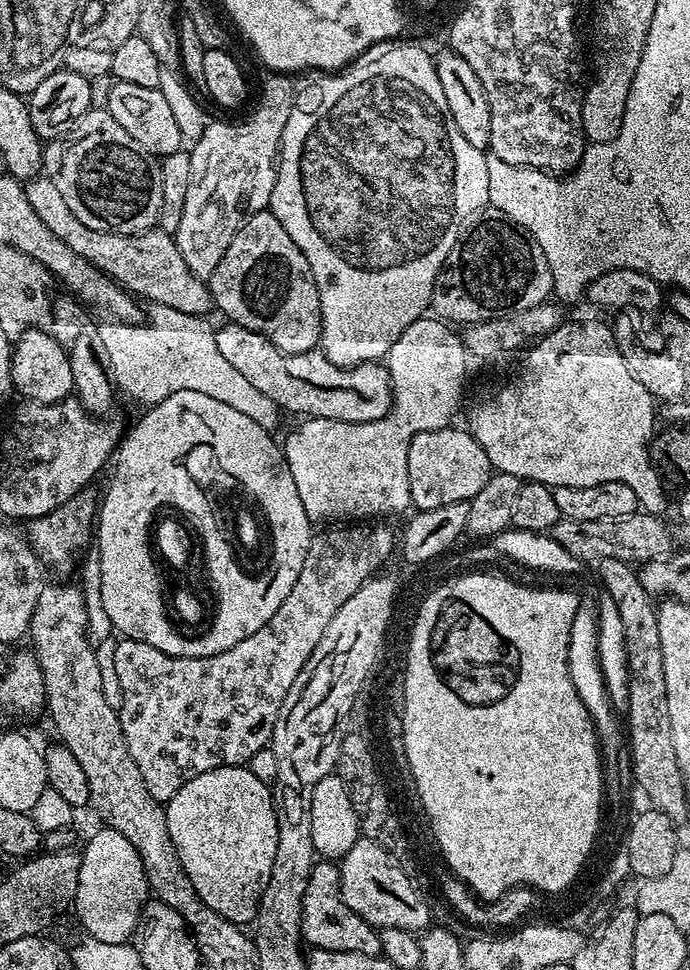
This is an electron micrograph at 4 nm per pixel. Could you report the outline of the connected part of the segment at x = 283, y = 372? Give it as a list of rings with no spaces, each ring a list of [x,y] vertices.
[[[224,322],[222,326],[220,324],[215,331],[219,353],[255,390],[272,399],[285,413],[297,412],[300,418],[366,423],[382,419],[392,404],[392,384],[383,363],[339,368],[324,356],[323,351],[313,350],[302,354],[283,352],[257,332],[231,322]]]

